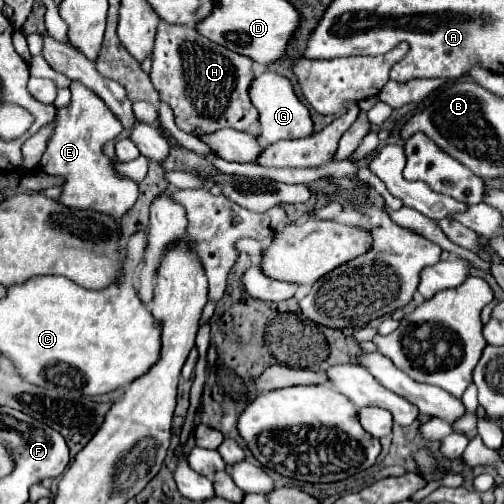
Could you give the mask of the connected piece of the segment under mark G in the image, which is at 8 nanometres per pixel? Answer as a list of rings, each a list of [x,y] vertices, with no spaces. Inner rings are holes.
[[[257,69],[249,85],[249,97],[253,107],[259,111],[261,139],[265,143],[277,143],[281,139],[293,139],[293,137],[307,137],[309,133],[313,133],[313,121],[309,117],[309,109],[297,99],[293,85],[287,77],[271,69],[265,69],[265,71]]]

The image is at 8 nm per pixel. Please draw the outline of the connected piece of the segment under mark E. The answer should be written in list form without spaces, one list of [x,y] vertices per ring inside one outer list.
[[[71,81],[69,89],[71,89],[71,103],[67,107],[63,107],[63,109],[57,111],[57,117],[55,117],[55,133],[49,139],[47,149],[43,153],[41,169],[45,173],[49,173],[49,175],[61,175],[61,177],[67,179],[67,183],[63,185],[63,195],[59,199],[63,205],[73,207],[73,209],[97,209],[101,213],[109,213],[111,217],[121,219],[133,207],[133,203],[137,201],[139,189],[137,189],[137,183],[135,181],[117,179],[117,175],[113,175],[113,167],[111,167],[113,165],[113,159],[105,157],[101,153],[101,147],[109,139],[115,139],[123,131],[123,125],[109,111],[109,107],[91,89],[87,89],[81,81]]]

